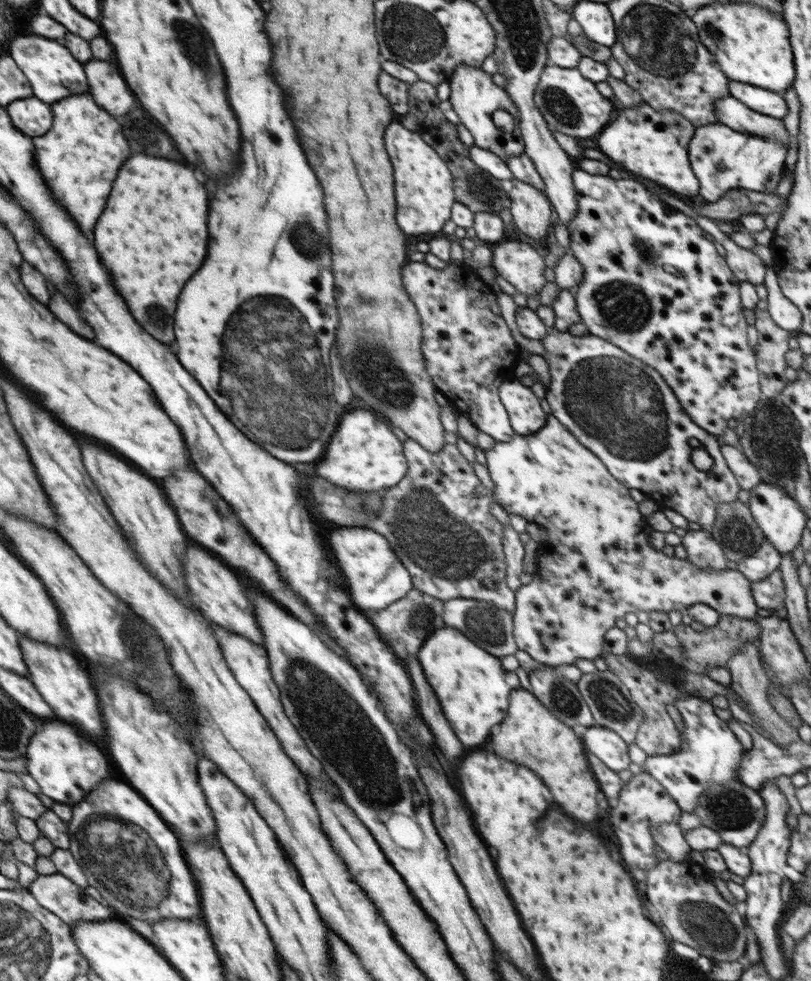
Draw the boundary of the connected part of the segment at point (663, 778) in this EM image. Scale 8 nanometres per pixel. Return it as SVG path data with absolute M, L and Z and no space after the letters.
M683 694L674 704L685 722L681 749L676 753L647 757L644 770L651 774L678 803L682 812L692 812L698 806L698 797L710 783L740 781L737 768L741 765L746 750L727 725L711 713L707 699Z

